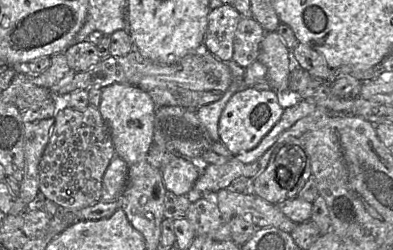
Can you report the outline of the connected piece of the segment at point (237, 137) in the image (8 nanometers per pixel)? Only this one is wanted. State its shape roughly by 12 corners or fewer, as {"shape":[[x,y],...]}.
{"shape":[[267,83],[233,94],[220,140],[238,155],[254,149],[284,108]]}

